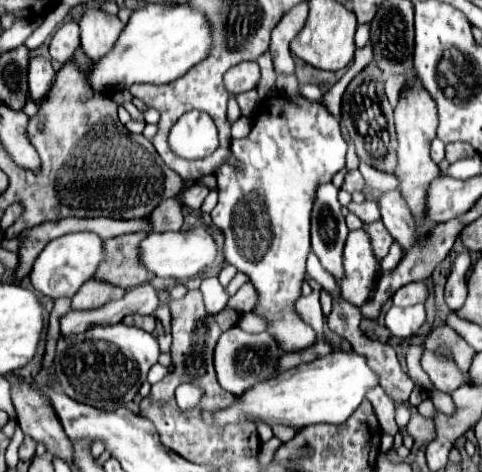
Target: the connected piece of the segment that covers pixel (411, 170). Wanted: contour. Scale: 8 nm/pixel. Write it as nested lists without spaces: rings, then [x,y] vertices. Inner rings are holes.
[[[416,74],[410,82],[406,82],[406,86],[400,92],[398,104],[394,108],[394,122],[396,122],[396,136],[398,136],[396,176],[400,178],[400,192],[402,192],[404,200],[408,202],[416,220],[420,220],[424,214],[424,208],[426,208],[426,188],[434,178],[440,176],[438,174],[440,170],[430,158],[430,142],[434,140],[436,128],[438,128],[438,110],[436,110],[436,102],[426,92],[426,88],[422,86],[422,82]]]

